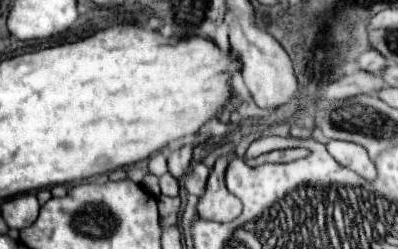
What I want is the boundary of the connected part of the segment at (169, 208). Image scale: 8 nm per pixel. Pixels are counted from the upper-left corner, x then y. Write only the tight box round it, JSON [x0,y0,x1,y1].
[158,197,180,227]

